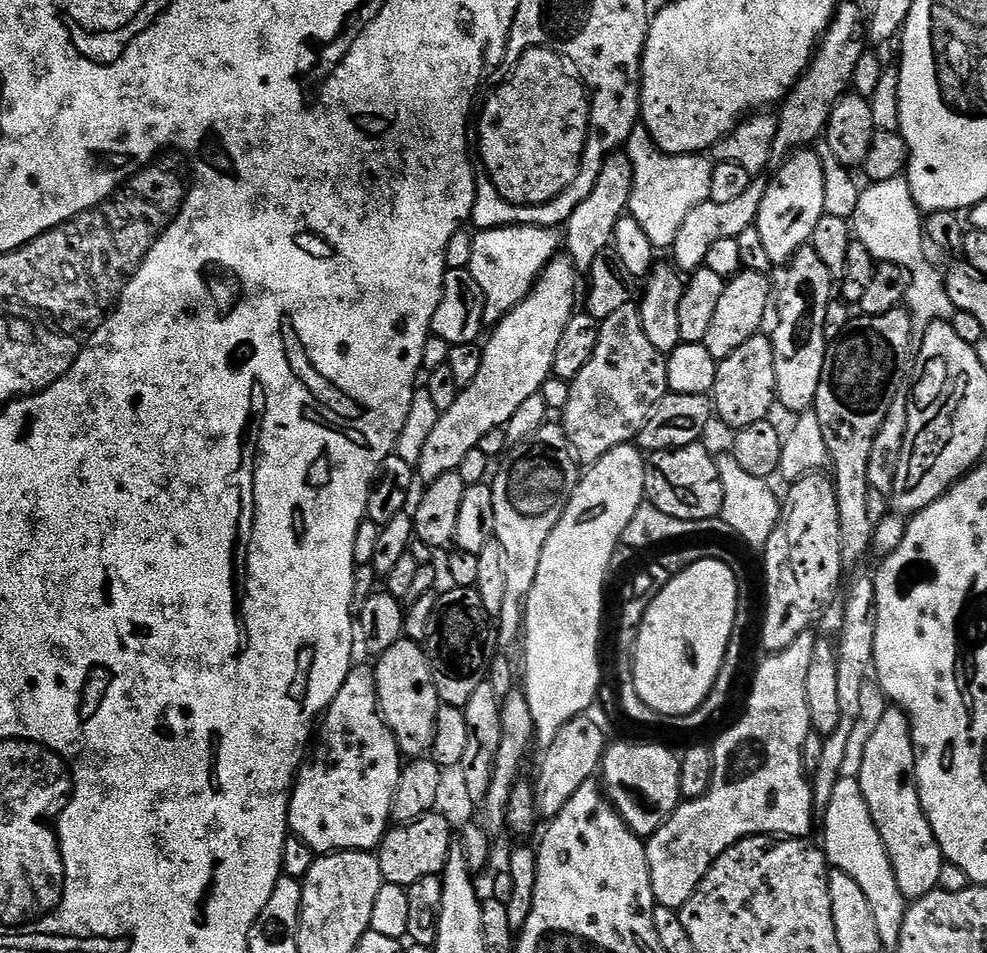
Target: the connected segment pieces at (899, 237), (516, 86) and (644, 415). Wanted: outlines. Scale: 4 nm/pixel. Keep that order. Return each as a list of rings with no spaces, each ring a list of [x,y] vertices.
[[[905,177],[867,185],[860,193],[850,223],[857,243],[866,246],[873,260],[900,265],[910,272],[911,284],[905,305],[912,315],[913,337],[923,336],[931,324],[951,319],[954,309],[949,302],[946,278],[926,256],[924,218]]]
[[[527,48],[521,54],[520,61],[511,65],[510,71],[512,73],[489,94],[488,101],[485,102],[484,109],[480,112],[480,160],[484,163],[481,165],[483,171],[490,174],[498,194],[502,194],[502,198],[506,198],[506,202],[511,204],[545,204],[558,198],[558,194],[562,194],[562,190],[566,190],[566,186],[570,186],[570,182],[574,182],[574,178],[578,178],[578,170],[584,157],[584,148],[588,144],[588,129],[592,122],[590,93],[584,81],[580,79],[580,69],[577,68],[575,62],[554,48]]]
[[[635,303],[614,310],[610,318],[600,321],[598,346],[594,346],[594,358],[586,362],[582,374],[570,381],[570,402],[566,402],[562,413],[562,427],[572,451],[579,463],[584,466],[597,464],[610,450],[623,444],[631,444],[652,416],[652,412],[664,396],[668,395],[668,357],[654,350],[646,330],[642,330],[642,314]]]

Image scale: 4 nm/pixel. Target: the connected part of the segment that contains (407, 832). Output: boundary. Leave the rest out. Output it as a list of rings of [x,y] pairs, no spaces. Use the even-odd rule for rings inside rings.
[[[436,811],[427,812],[425,816],[419,816],[409,824],[396,824],[389,827],[375,853],[376,861],[380,863],[380,873],[384,883],[408,888],[422,878],[439,877],[454,845],[452,833],[454,833],[452,824]]]

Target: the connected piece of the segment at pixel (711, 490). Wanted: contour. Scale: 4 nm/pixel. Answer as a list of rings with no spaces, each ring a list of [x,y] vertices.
[[[704,442],[651,453],[644,465],[644,494],[647,503],[658,506],[662,514],[674,514],[674,518],[705,520],[720,516],[723,510],[723,486],[717,457],[708,453]]]

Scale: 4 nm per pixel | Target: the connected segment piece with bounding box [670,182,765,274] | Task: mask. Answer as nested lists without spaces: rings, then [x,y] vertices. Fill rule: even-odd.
[[[753,182],[750,190],[746,190],[746,194],[742,194],[734,202],[714,202],[708,199],[694,206],[694,210],[686,214],[686,222],[682,222],[682,230],[678,230],[678,238],[674,238],[670,249],[675,267],[684,274],[697,272],[705,267],[704,259],[706,254],[710,254],[710,246],[714,246],[714,242],[722,242],[722,238],[735,240],[747,228],[753,227],[758,218],[758,210],[762,206],[764,191],[759,183]]]

